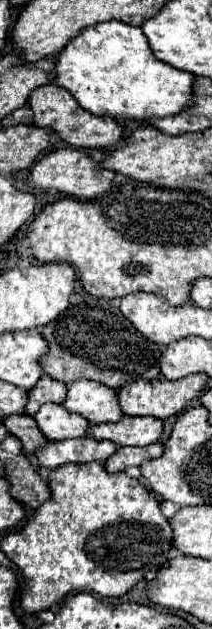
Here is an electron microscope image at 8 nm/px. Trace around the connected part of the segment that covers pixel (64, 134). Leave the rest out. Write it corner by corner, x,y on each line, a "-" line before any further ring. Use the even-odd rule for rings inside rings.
46,84
36,88
28,98
28,106
34,112
34,126
50,128
60,136
62,142
78,150
112,150
124,138
124,128
114,118
94,118
94,114
86,114
86,110
82,110
60,86

